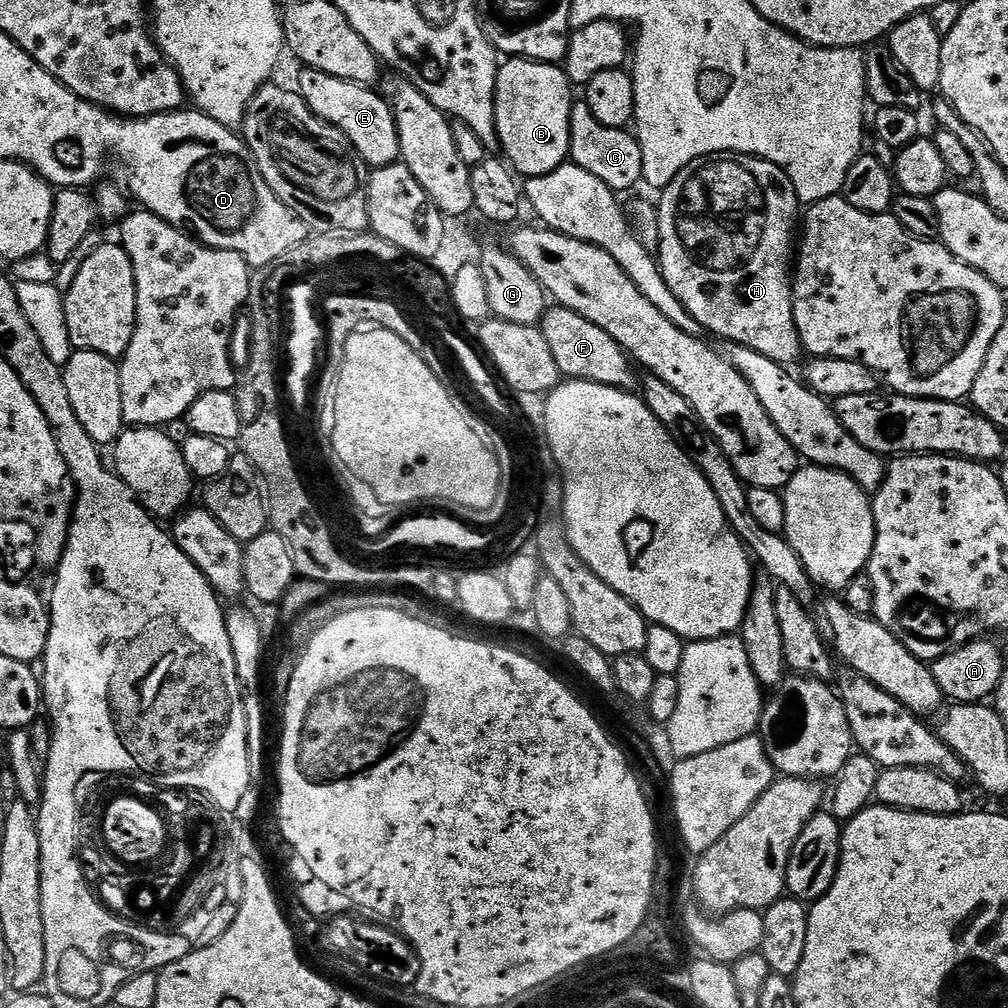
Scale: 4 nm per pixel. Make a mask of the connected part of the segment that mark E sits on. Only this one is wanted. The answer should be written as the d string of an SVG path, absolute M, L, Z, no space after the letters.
M304 68L301 73L298 85L301 98L310 106L315 116L330 122L335 128L340 128L342 134L350 138L356 155L369 169L385 168L400 160L400 135L396 115L392 113L391 103L385 97L383 100L375 92L375 87L334 78L313 68Z

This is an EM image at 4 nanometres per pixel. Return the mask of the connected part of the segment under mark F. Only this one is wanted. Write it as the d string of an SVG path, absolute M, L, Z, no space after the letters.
M552 306L545 311L544 319L538 327L550 346L550 354L554 354L554 362L558 362L561 377L570 380L589 380L602 386L625 390L635 389L635 384L637 387L638 376L636 380L635 374L632 373L633 361L624 347L614 342L614 338L610 338L606 330L602 330L602 326L594 326L594 322L582 318L582 314L574 310Z

